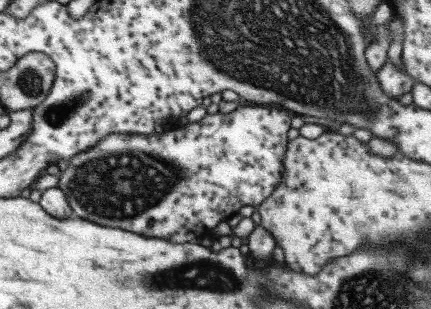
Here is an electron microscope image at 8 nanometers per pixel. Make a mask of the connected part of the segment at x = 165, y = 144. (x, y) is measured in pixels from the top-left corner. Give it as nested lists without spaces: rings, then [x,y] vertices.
[[[247,105],[225,114],[209,112],[201,122],[175,125],[175,128],[153,136],[110,134],[98,141],[99,146],[95,145],[69,160],[67,169],[59,174],[57,186],[66,194],[76,217],[111,228],[123,226],[123,230],[147,234],[151,238],[193,243],[193,240],[196,242],[210,236],[215,226],[229,220],[239,212],[239,208],[256,206],[265,201],[281,184],[282,174],[285,173],[282,158],[288,144],[285,138],[287,130],[289,118],[281,112],[281,108]]]

